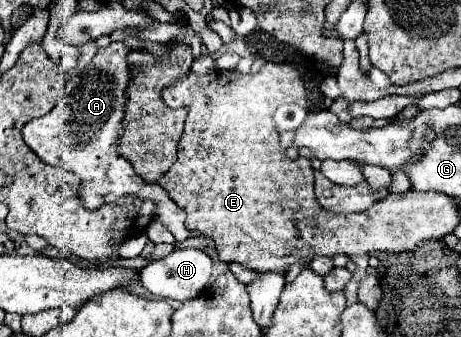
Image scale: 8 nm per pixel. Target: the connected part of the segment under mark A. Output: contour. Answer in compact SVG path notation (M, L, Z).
M111 42L109 46L99 48L89 66L85 66L83 72L69 82L73 84L73 88L79 88L79 94L75 90L69 96L63 96L49 114L27 122L23 128L23 138L25 144L45 164L59 166L81 176L81 200L83 206L87 206L89 210L97 210L99 206L129 194L155 200L155 220L165 224L177 242L183 242L191 236L191 232L185 226L183 208L179 208L161 186L145 186L145 182L135 174L131 162L127 162L117 150L119 138L125 130L121 120L125 114L125 90L129 84L127 54L129 50L127 46L123 46L123 42Z

